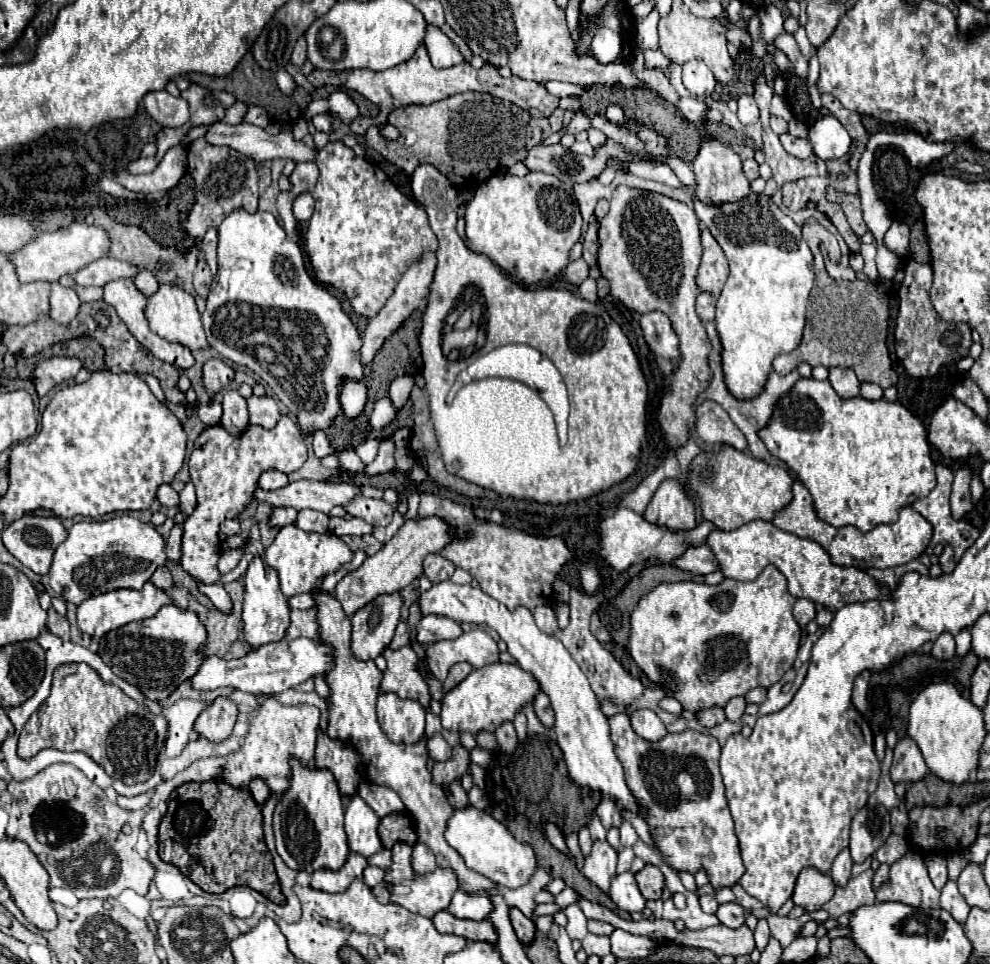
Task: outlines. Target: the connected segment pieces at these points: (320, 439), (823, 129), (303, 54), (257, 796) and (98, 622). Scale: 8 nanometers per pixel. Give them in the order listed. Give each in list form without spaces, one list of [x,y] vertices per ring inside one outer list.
[[[317,431],[313,435],[313,449],[315,449],[317,457],[327,457],[327,455],[334,455],[335,453],[335,449],[329,445],[327,435],[323,431]]]
[[[831,115],[815,121],[815,125],[809,129],[809,141],[811,141],[813,153],[823,161],[847,155],[851,145],[851,137],[847,129]]]
[[[301,37],[293,49],[293,55],[291,55],[291,63],[293,65],[303,65],[307,59],[307,39]]]
[[[253,779],[253,781],[249,783],[249,791],[251,791],[253,799],[255,799],[259,805],[263,805],[265,799],[269,797],[269,787],[267,787],[265,781],[261,781],[261,779]]]
[[[147,581],[143,585],[143,589],[115,589],[115,591],[107,591],[95,597],[85,599],[79,607],[77,607],[77,627],[91,635],[93,639],[101,639],[103,635],[107,635],[113,629],[119,629],[131,621],[143,621],[147,617],[157,615],[157,611],[165,605],[171,605],[173,599],[159,587],[155,587],[151,581]]]

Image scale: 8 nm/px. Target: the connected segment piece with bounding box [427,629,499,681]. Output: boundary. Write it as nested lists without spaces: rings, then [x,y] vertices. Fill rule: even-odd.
[[[473,629],[453,641],[437,641],[427,647],[429,669],[439,681],[447,677],[451,665],[461,661],[467,661],[473,667],[499,663],[497,643],[483,629]]]

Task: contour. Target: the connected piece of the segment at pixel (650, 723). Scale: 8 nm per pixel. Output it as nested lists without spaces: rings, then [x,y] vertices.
[[[649,709],[633,711],[631,727],[645,741],[661,741],[667,735],[663,721],[653,711],[649,711]]]

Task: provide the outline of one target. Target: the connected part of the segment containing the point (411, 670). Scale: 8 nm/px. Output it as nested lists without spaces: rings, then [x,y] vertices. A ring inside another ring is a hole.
[[[387,647],[383,651],[383,657],[387,661],[387,671],[381,681],[381,691],[393,691],[401,699],[413,699],[419,701],[423,707],[429,705],[429,689],[417,673],[417,655],[411,647],[391,649]]]

